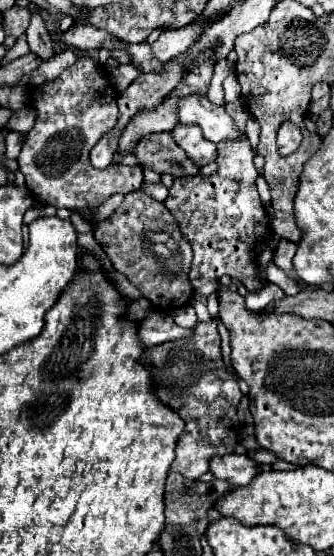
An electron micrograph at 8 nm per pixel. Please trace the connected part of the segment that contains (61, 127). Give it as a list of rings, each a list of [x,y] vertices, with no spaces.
[[[79,54],[77,62],[65,68],[59,78],[35,86],[31,90],[31,106],[37,112],[37,120],[25,134],[19,170],[37,202],[67,210],[99,208],[109,196],[133,192],[143,184],[141,166],[111,164],[107,170],[97,170],[89,162],[89,150],[117,122],[117,92],[113,92],[95,58]]]

